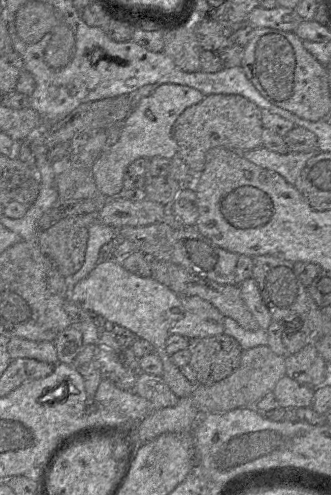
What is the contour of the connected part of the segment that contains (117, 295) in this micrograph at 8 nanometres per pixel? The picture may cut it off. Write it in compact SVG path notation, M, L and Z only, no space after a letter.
M100 260L95 268L77 282L68 299L85 310L102 316L110 326L120 325L130 330L137 338L146 340L162 361L162 378L178 398L189 397L195 389L173 364L165 350L171 328L184 316L180 296L153 277L141 277L127 271L120 260Z

